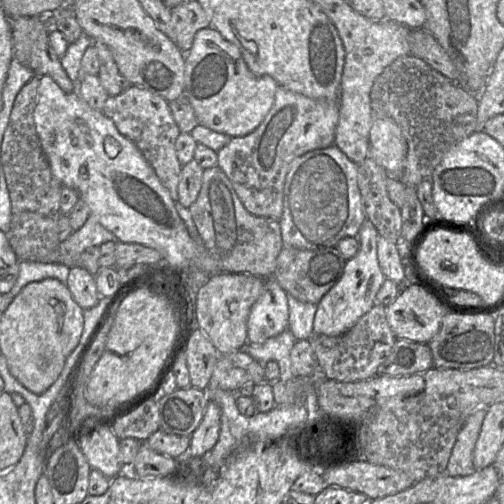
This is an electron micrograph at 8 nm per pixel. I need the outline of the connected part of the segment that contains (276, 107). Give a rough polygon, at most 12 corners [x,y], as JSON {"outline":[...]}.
{"outline":[[278,87],[217,152],[246,210],[279,221],[291,163],[332,146],[338,100]]}

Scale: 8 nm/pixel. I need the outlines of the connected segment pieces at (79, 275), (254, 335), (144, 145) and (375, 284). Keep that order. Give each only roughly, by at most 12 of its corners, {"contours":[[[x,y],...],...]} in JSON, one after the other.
{"contours":[[[70,267],[66,286],[83,310],[99,301],[95,276]],[[274,277],[251,308],[247,343],[288,328],[287,293]],[[132,85],[101,112],[176,203],[181,132],[169,102]],[[366,219],[359,250],[321,298],[313,334],[339,336],[369,312],[386,280],[378,231]]]}

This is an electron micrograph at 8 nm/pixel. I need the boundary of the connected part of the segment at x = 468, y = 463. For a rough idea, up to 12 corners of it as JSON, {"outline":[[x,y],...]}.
{"outline":[[476,408],[460,429],[446,474],[476,470],[473,450],[488,408]]}

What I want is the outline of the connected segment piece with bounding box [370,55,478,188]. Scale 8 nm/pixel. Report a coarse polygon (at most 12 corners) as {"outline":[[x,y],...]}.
{"outline":[[424,60],[375,79],[374,117],[400,127],[416,188],[477,126],[478,97]]}

